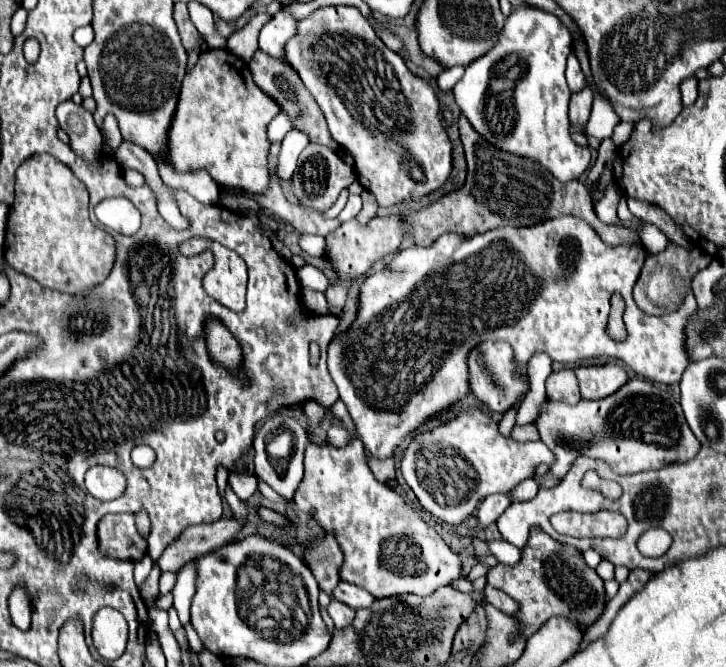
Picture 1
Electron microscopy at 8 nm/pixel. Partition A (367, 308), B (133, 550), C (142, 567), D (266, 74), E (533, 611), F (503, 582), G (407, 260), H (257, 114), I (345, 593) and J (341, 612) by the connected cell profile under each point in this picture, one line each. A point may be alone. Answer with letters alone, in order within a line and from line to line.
A G
B
C
D
E F
H
I
J

